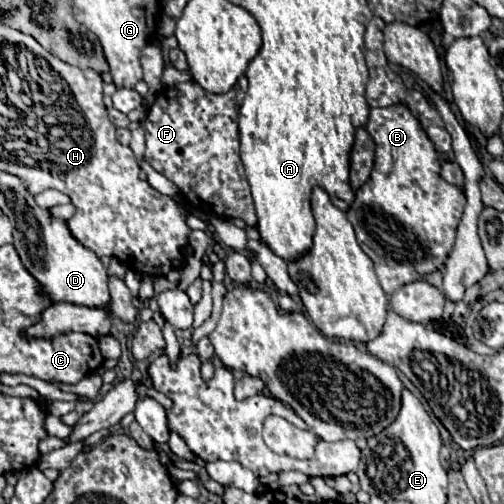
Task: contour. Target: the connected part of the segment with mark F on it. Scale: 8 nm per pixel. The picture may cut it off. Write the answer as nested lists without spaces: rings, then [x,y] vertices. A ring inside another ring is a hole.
[[[244,76],[226,94],[210,94],[196,82],[166,88],[148,110],[144,158],[180,188],[192,208],[204,214],[242,218],[246,226],[256,226],[250,186],[238,156],[238,110],[246,88],[248,80]]]

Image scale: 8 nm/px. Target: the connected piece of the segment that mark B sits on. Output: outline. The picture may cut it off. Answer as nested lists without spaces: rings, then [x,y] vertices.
[[[406,104],[372,108],[370,120],[368,120],[368,134],[372,136],[376,144],[374,168],[370,172],[370,178],[356,190],[356,198],[350,204],[346,216],[350,224],[354,226],[360,248],[374,262],[374,270],[376,270],[380,286],[390,296],[400,286],[416,282],[416,280],[424,280],[434,270],[444,268],[444,262],[448,254],[452,252],[456,228],[462,218],[466,198],[458,186],[446,182],[440,176],[440,156],[432,140],[424,132],[424,128],[420,126],[420,122],[406,108]]]

